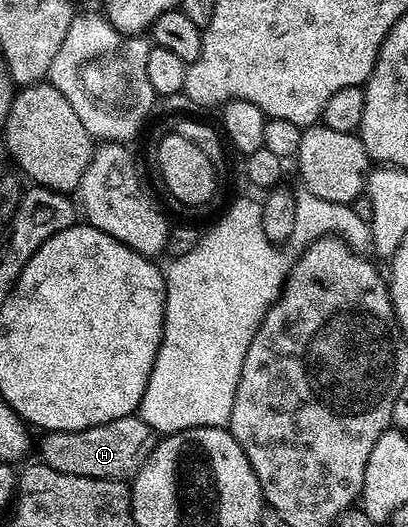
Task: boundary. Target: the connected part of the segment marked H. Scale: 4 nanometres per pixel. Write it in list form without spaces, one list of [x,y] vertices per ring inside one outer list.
[[[132,415],[101,423],[97,427],[85,427],[81,431],[47,431],[38,438],[38,460],[61,471],[65,475],[77,475],[89,479],[127,481],[134,478],[157,444],[157,434],[142,417]]]

